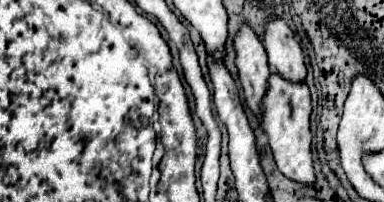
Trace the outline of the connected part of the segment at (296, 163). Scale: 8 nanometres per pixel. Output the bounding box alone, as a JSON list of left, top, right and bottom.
[260,72,314,184]

